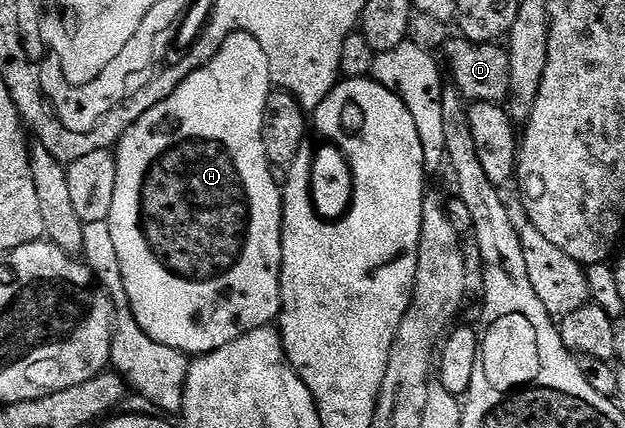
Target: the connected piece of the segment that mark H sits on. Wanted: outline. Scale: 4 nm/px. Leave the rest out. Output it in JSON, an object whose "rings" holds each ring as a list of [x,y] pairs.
{"rings":[[[235,29],[228,36],[228,40],[224,40],[222,46],[215,49],[212,60],[204,63],[200,69],[189,74],[180,85],[172,91],[160,104],[156,104],[156,108],[152,108],[148,112],[144,112],[144,116],[140,116],[140,120],[136,120],[136,124],[132,124],[132,128],[128,128],[125,134],[118,139],[116,147],[116,184],[113,193],[110,217],[110,231],[112,232],[112,244],[116,244],[116,256],[120,256],[120,268],[124,276],[124,288],[128,292],[128,300],[130,301],[130,311],[134,314],[134,319],[140,324],[140,328],[144,328],[144,332],[148,332],[148,336],[152,336],[152,340],[156,340],[160,344],[164,344],[168,348],[178,350],[181,354],[187,356],[201,356],[208,352],[216,352],[216,348],[224,348],[224,344],[232,344],[232,340],[236,340],[240,336],[244,336],[248,332],[252,332],[261,326],[271,325],[282,313],[282,293],[280,292],[280,272],[282,271],[282,196],[283,191],[280,189],[280,182],[274,179],[275,171],[272,169],[268,156],[264,152],[264,136],[262,129],[264,128],[264,104],[268,100],[268,96],[272,93],[272,83],[270,81],[270,69],[268,68],[268,56],[264,56],[264,48],[260,48],[260,40],[256,40],[256,36],[252,36],[248,30]]]}

